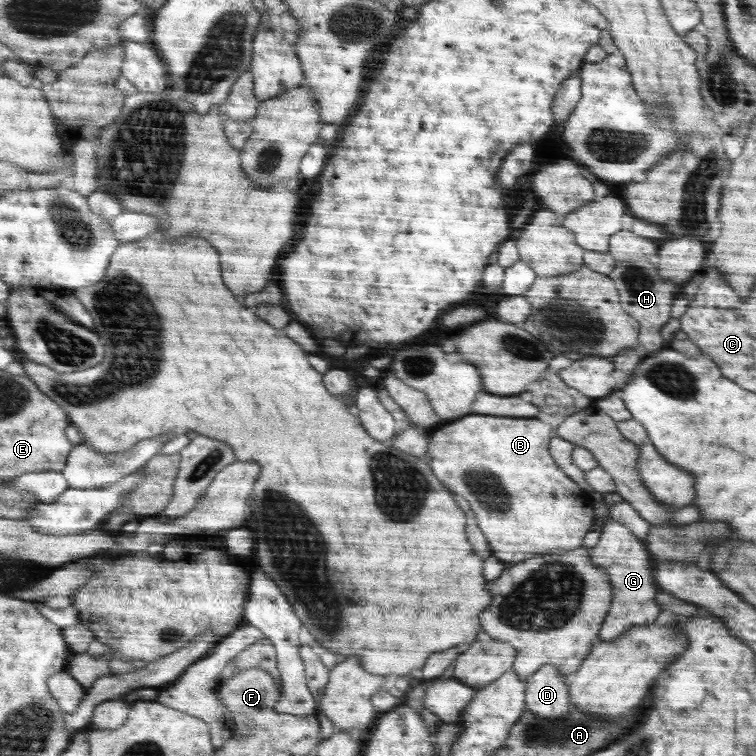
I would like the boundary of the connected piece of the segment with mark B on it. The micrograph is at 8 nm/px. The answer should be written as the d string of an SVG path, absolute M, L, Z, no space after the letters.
M472 414L428 434L430 443L427 451L432 458L432 472L444 485L452 488L452 492L469 502L478 518L478 528L492 548L491 555L502 560L505 566L556 550L574 550L581 546L582 537L593 528L596 499L568 478L548 454L552 438L550 430L552 428L537 417L504 418Z

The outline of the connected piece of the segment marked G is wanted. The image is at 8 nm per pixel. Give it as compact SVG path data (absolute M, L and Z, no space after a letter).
M610 520L601 529L600 539L596 542L596 546L590 549L590 553L592 562L608 574L612 592L615 593L611 610L608 611L607 618L600 627L600 641L612 642L623 636L630 628L646 626L654 622L660 612L654 600L658 593L655 586L655 562L648 548L644 546L643 540L634 536L630 528L624 524Z

